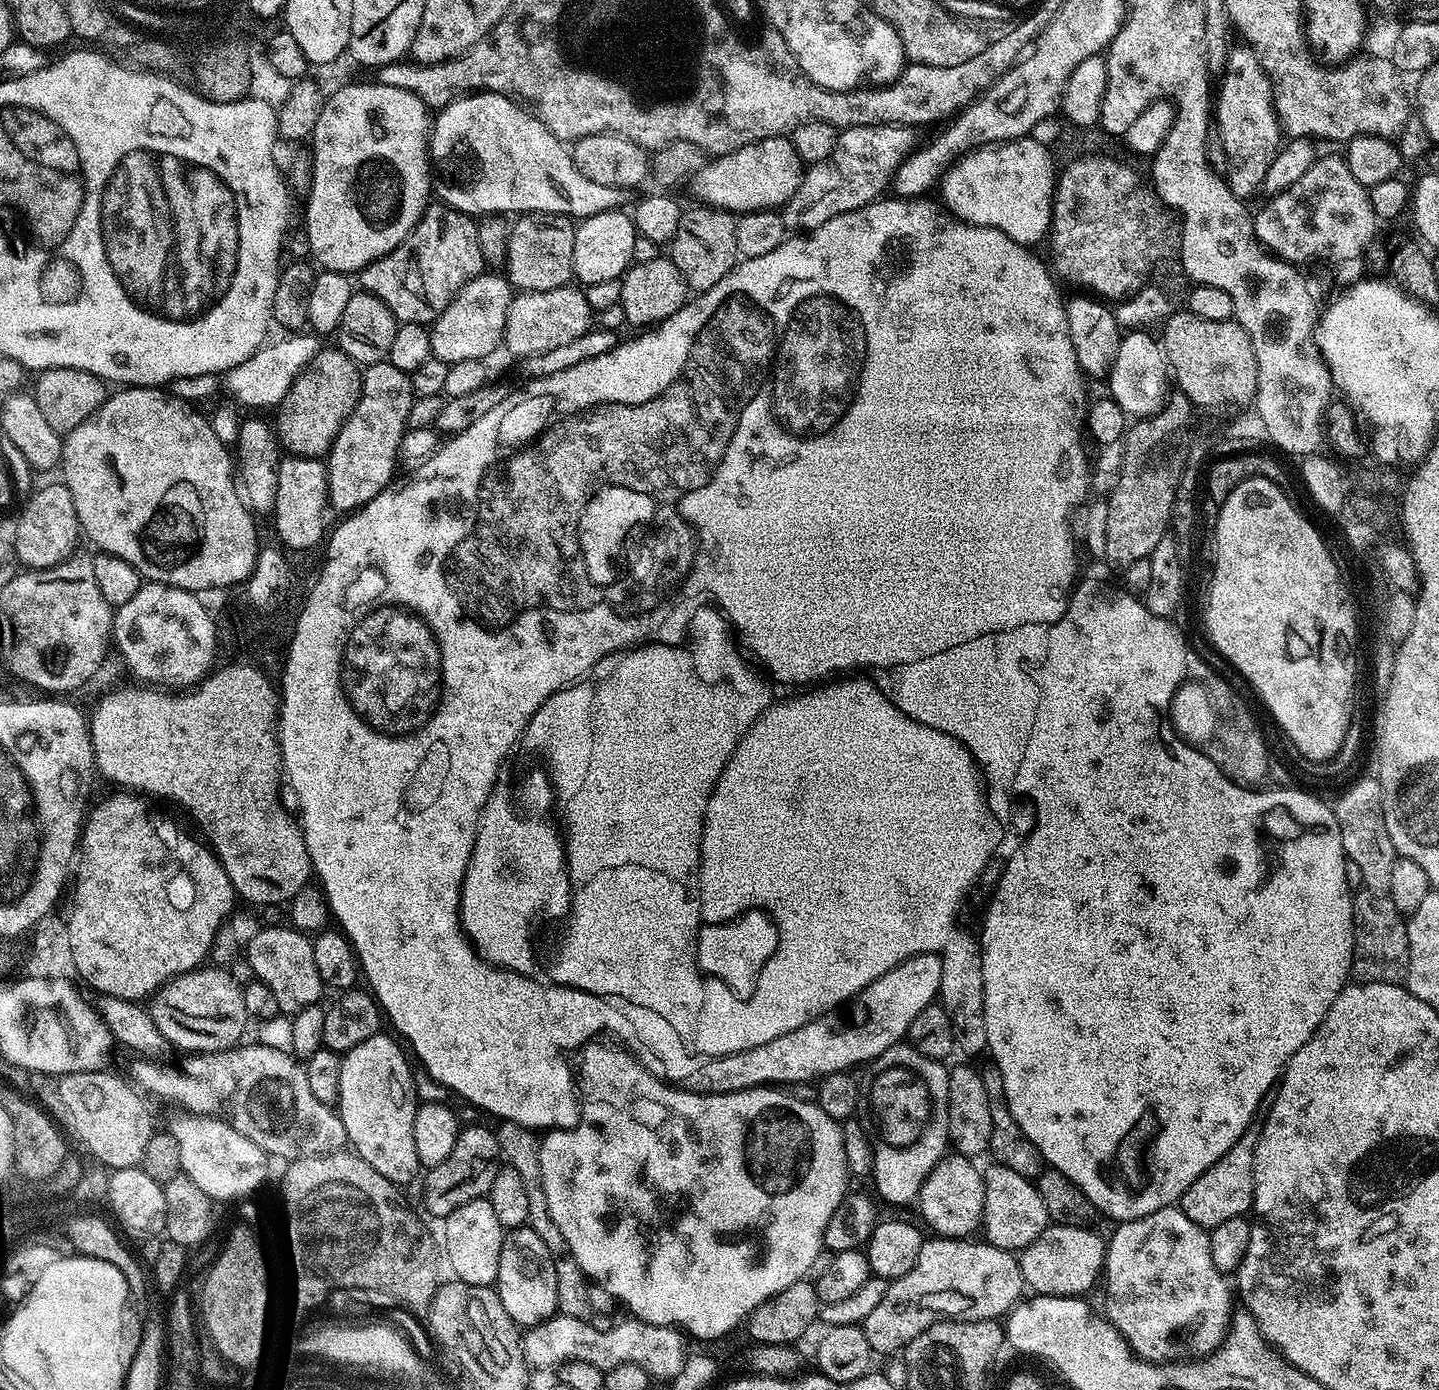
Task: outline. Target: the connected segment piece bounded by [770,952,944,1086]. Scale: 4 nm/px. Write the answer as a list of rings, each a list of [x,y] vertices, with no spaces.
[[[923,952],[920,960],[912,960],[912,964],[904,962],[904,968],[894,968],[890,973],[892,976],[884,974],[884,980],[880,980],[880,984],[866,986],[846,1006],[835,1012],[827,1012],[819,1022],[811,1023],[807,1028],[799,1028],[799,1031],[785,1038],[784,1042],[770,1046],[770,1062],[774,1062],[774,1086],[812,1082],[835,1072],[855,1069],[855,1064],[867,1065],[887,1048],[901,1043],[907,1037],[910,1022],[914,1022],[914,1018],[918,1018],[918,1014],[922,1014],[922,1010],[926,1010],[926,1006],[937,999],[936,991],[941,991],[944,983],[944,962],[935,952]]]

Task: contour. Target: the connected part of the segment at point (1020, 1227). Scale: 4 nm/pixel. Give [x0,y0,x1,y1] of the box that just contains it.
[982,1162,1050,1250]

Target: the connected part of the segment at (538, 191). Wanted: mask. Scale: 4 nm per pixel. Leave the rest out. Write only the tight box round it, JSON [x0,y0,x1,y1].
[428,90,621,221]

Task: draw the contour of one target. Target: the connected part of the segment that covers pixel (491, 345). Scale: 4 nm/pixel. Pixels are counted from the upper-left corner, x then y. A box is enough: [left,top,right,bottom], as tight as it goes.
[430,274,514,365]

